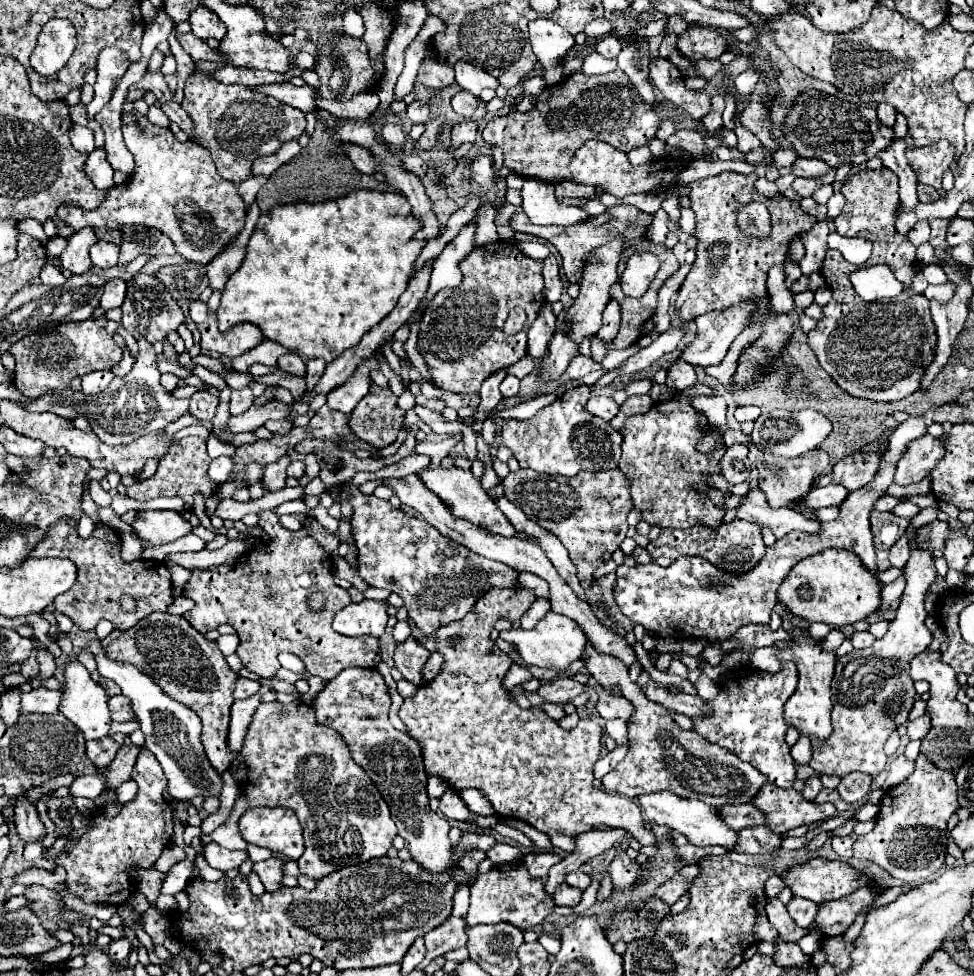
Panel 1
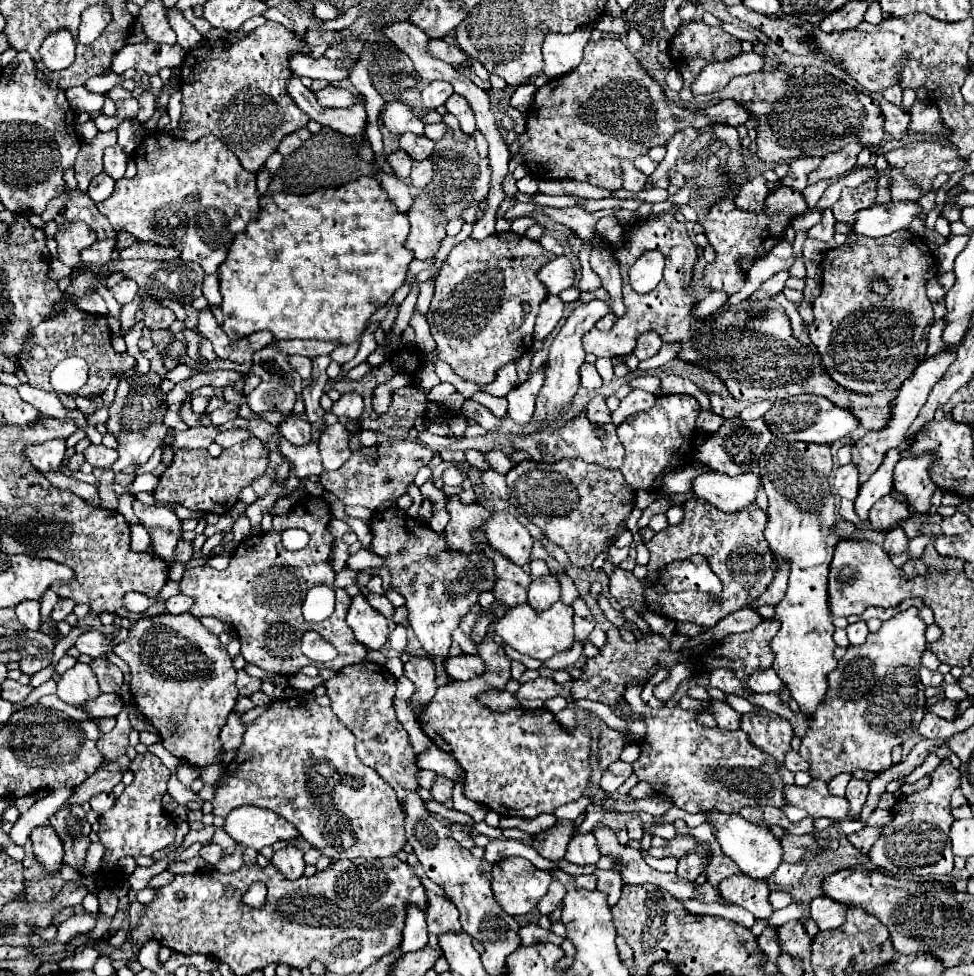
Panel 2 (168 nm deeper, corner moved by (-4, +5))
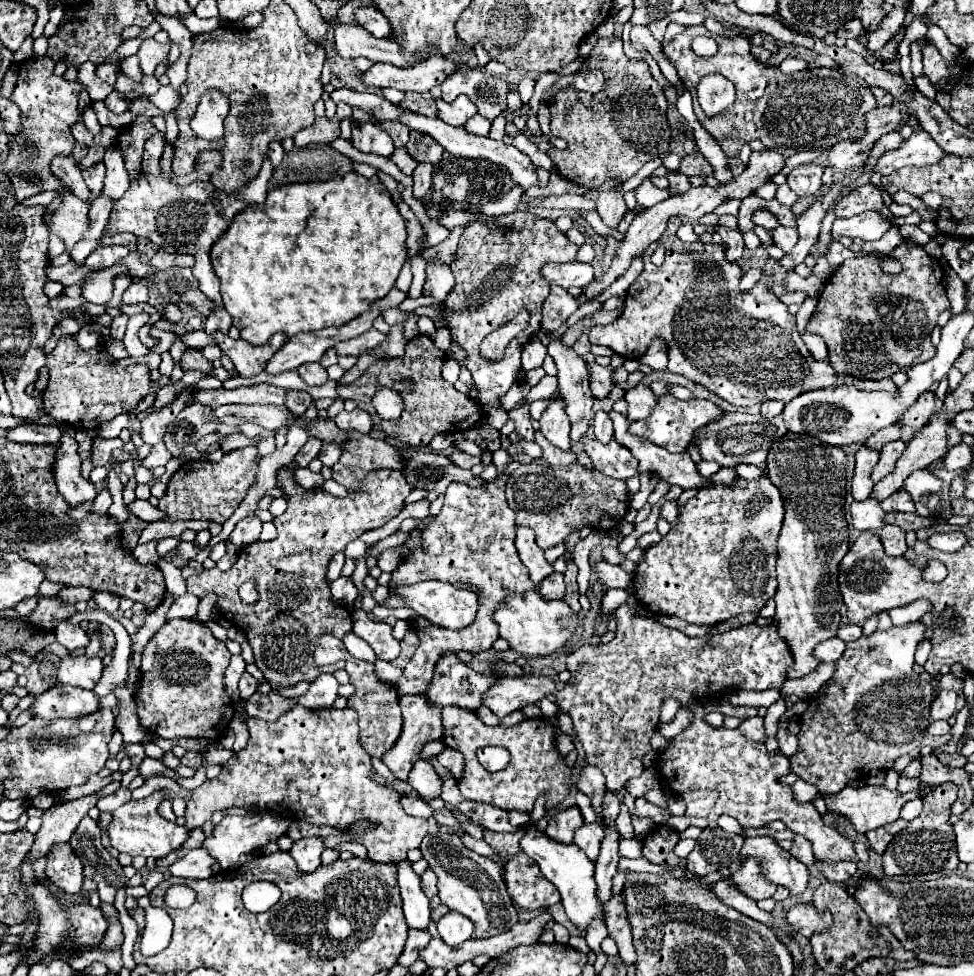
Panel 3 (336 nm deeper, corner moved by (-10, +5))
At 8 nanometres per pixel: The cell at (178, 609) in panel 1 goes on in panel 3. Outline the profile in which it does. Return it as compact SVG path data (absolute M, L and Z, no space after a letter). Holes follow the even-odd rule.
M186 592L184 596L176 596L176 600L170 606L170 612L168 612L166 618L168 620L174 620L174 618L194 618L198 602L200 602L200 598L190 594L190 592Z

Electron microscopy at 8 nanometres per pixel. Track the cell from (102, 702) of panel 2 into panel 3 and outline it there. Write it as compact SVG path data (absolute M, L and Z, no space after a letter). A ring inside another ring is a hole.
M56 684L46 694L38 696L36 702L30 706L30 710L34 716L44 720L78 718L78 716L94 714L94 710L100 710L100 702L96 692L92 690Z

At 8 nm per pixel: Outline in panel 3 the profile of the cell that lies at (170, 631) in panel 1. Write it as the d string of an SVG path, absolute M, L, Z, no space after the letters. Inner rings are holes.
M196 618L190 620L168 620L146 644L142 652L139 687L134 694L140 724L152 732L152 736L168 738L184 736L184 738L206 738L208 742L216 742L226 732L232 716L234 706L224 688L224 672L228 668L232 654L228 652L226 644L216 640L210 628Z

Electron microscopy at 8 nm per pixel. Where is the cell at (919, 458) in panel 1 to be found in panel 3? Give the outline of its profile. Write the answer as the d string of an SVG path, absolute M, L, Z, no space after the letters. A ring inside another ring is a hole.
M916 470L904 480L904 490L912 496L918 516L936 516L946 520L952 504L948 486L928 470Z

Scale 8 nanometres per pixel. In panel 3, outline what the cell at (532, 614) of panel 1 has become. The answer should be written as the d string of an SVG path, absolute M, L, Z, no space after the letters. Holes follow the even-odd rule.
M552 572L550 576L546 576L540 586L538 592L542 594L542 598L546 600L562 600L564 598L564 576L558 572Z

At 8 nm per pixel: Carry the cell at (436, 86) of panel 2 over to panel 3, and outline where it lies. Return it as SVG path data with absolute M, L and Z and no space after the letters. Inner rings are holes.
M462 68L450 74L450 78L442 82L440 90L444 102L450 102L456 96L466 94L478 108L484 106L484 114L488 114L486 118L490 120L494 120L506 108L506 94L508 94L506 80L484 74L480 68L472 70Z

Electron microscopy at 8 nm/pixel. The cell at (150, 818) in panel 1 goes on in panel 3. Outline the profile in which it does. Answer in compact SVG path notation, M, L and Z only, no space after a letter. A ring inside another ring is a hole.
M156 790L152 792L148 798L144 800L130 800L124 806L120 806L118 810L112 812L112 822L108 826L108 836L112 842L112 848L116 848L118 852L126 852L130 856L144 856L144 858L164 858L170 852L178 850L186 838L188 838L188 830L184 830L182 826L164 820L158 814L158 806L164 800L164 790Z

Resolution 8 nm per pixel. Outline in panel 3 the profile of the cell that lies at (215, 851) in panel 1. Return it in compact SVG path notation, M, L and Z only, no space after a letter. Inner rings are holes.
M204 848L190 850L184 858L176 860L170 868L164 868L164 872L170 872L178 878L210 878L220 870L218 862L210 858L210 854Z

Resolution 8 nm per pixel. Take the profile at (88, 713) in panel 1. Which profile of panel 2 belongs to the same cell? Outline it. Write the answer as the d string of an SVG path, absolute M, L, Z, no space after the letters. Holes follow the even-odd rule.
M78 662L70 670L66 670L58 680L58 698L72 704L82 706L84 702L96 698L100 694L96 674L92 672L90 664Z

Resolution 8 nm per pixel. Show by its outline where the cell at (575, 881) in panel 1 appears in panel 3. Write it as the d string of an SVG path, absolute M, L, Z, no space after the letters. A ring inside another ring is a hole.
M584 824L574 832L574 844L586 852L586 856L594 862L604 838L604 828L598 824Z

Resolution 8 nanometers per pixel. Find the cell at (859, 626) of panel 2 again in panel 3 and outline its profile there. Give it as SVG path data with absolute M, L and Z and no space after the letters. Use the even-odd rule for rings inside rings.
M842 624L836 636L842 638L844 642L852 642L852 640L856 640L858 636L862 636L862 626L860 626L860 624Z

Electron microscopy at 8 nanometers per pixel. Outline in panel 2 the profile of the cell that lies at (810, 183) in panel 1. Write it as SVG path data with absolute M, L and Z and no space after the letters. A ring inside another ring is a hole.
M850 142L846 148L838 152L830 152L822 156L822 164L808 176L808 184L816 184L820 180L842 178L856 166L856 156L864 146L860 142Z

